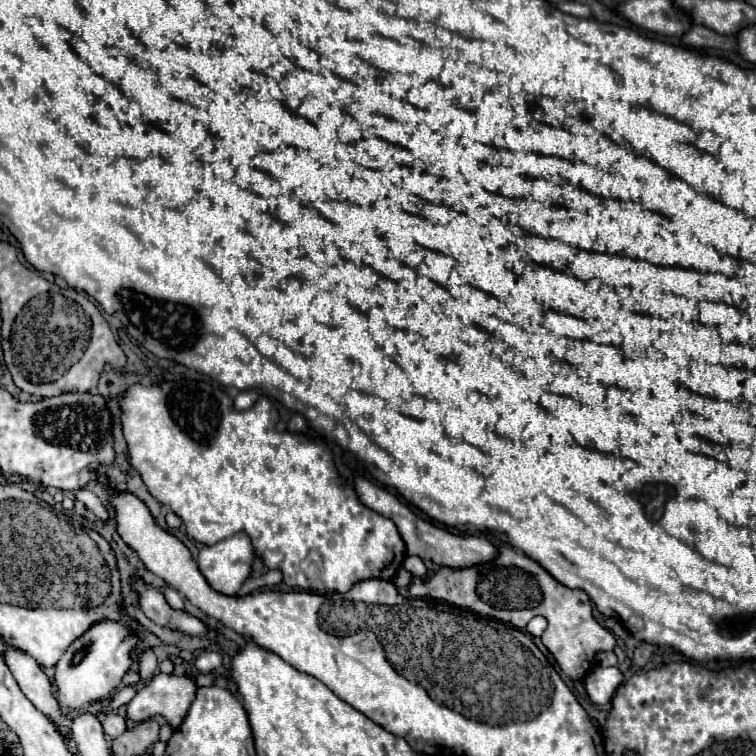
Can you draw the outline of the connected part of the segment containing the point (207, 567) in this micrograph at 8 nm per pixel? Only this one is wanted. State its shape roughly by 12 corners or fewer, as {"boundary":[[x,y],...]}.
{"boundary":[[235,533],[203,547],[197,565],[215,591],[235,595],[255,549]]}

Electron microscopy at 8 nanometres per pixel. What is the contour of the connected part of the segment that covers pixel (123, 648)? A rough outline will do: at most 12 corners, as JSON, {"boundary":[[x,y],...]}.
{"boundary":[[101,619],[55,665],[61,707],[111,697],[141,637]]}

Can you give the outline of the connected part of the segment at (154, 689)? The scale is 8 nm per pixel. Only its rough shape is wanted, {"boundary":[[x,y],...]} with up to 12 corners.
{"boundary":[[159,673],[127,705],[139,723],[161,715],[183,723],[197,683]]}

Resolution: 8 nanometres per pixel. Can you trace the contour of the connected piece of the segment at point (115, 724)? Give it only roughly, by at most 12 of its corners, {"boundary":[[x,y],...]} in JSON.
{"boundary":[[109,713],[103,731],[111,739],[125,731],[125,719]]}

